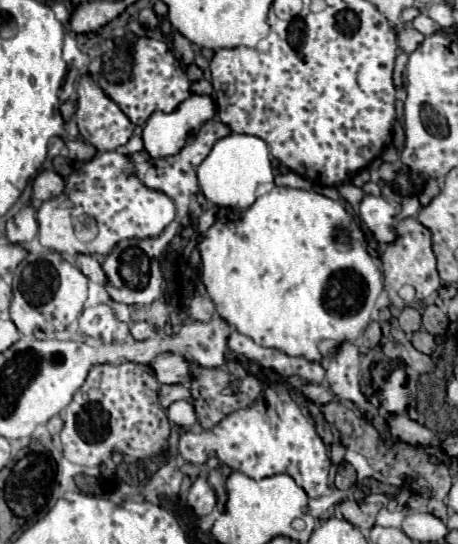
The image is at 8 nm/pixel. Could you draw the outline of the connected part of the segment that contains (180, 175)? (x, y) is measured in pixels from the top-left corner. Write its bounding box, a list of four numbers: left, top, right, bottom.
[142,116,230,216]

